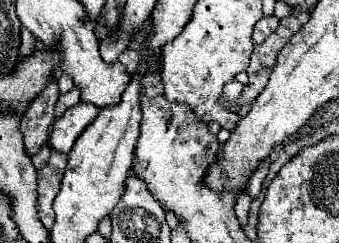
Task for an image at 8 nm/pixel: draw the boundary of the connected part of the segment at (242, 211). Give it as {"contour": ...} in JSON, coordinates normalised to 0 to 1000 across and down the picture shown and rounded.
{"contour":[[[729,786],[705,794],[699,835],[693,835],[693,885],[699,885],[699,901],[705,901],[711,926],[729,926],[729,901],[735,901],[735,852],[740,852],[740,819],[735,819]]]}

